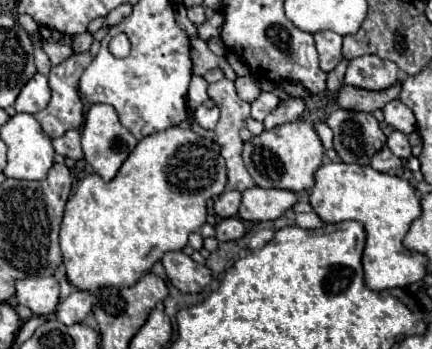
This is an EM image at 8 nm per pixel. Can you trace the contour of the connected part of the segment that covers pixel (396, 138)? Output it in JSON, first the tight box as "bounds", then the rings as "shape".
{"bounds":[388,131,412,159],"shape":[[[392,131],[392,133],[388,135],[388,149],[390,149],[396,157],[400,157],[400,159],[408,159],[408,157],[412,155],[408,137],[406,137],[404,133],[400,133],[400,131]]]}

